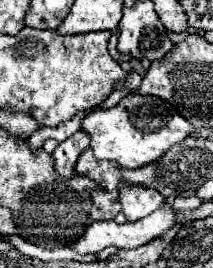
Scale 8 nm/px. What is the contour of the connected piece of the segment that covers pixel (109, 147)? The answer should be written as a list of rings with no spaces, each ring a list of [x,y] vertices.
[[[127,95],[111,109],[97,109],[83,119],[81,129],[89,133],[97,159],[117,161],[125,169],[139,169],[159,161],[175,143],[183,143],[195,133],[195,127],[171,103],[151,95]]]

